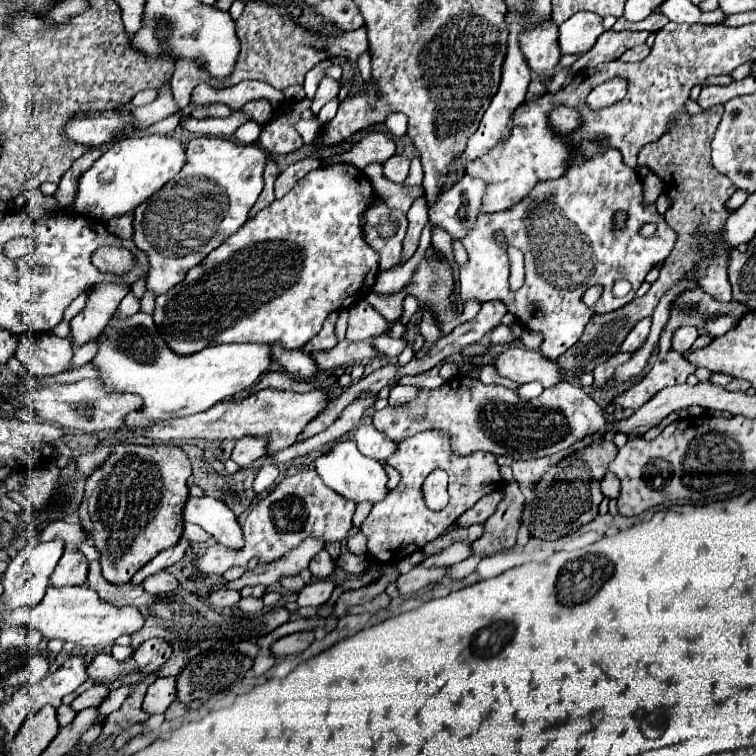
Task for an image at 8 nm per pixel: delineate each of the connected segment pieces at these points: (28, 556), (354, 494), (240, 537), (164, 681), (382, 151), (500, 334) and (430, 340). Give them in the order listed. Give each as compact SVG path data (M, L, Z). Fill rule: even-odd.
M52 540L52 542L40 542L34 546L26 546L22 552L18 552L18 556L8 564L8 570L4 572L4 594L2 594L2 602L6 604L8 610L14 608L32 608L36 604L40 604L40 600L46 594L46 588L50 586L50 576L62 556L64 544L62 540Z
M352 440L336 442L326 454L322 454L322 456L318 456L314 460L314 466L316 466L316 472L322 476L322 480L324 480L324 484L328 488L332 488L340 496L344 496L346 500L352 500L356 504L358 502L372 502L372 504L376 504L388 494L388 490L386 490L388 476L386 476L382 464L378 460L362 456Z
M188 498L184 506L184 520L202 526L206 532L212 532L216 542L232 550L244 548L244 532L238 524L234 512L216 498Z
M158 678L154 684L150 684L146 698L144 698L144 710L148 714L160 714L164 712L172 702L176 700L176 678Z
M374 132L374 134L368 134L366 138L362 138L352 148L352 156L358 162L350 162L350 164L356 166L358 170L364 170L368 164L374 164L374 162L384 164L394 154L396 154L394 140L384 132Z
M500 324L498 328L494 328L492 336L488 336L488 344L496 346L496 344L504 344L504 342L508 342L508 326Z
M424 312L422 324L420 324L420 332L422 332L422 336L426 338L426 344L424 344L424 348L416 354L418 358L420 358L420 356L424 356L424 354L426 354L426 350L428 350L436 340L440 340L440 338L436 336L436 326L432 324L432 316L428 316L428 312Z

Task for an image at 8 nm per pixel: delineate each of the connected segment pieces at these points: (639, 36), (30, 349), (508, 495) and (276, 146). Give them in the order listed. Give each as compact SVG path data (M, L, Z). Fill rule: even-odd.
M604 32L600 36L600 40L596 40L596 46L592 46L584 56L580 56L574 66L570 68L570 72L578 72L578 70L586 70L586 68L596 68L602 62L610 62L610 60L618 60L626 50L644 44L648 38L648 32Z
M52 332L46 334L20 334L20 344L14 356L34 376L54 376L70 370L72 346L68 338L58 338Z
M516 480L506 482L504 500L498 510L488 518L484 536L472 544L474 554L496 554L502 550L510 550L516 544L516 536L520 530L520 516L524 508L524 494L520 492Z
M308 98L294 102L294 104L284 104L280 114L276 116L276 120L264 126L258 144L268 154L290 154L290 152L298 150L304 142L292 124L296 124L300 120L300 112L308 110L308 108L310 108Z

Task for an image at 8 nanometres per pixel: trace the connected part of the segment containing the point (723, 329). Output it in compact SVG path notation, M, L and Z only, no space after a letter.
M721 316L714 322L708 322L706 324L706 332L712 336L712 338L718 338L718 336L724 335L731 328L737 324L737 319L732 316Z

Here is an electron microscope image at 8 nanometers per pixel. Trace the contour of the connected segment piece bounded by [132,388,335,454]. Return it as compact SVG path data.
M266 388L258 390L250 396L246 396L242 402L228 400L228 402L218 402L212 408L198 412L194 416L184 416L184 418L172 418L158 422L150 426L148 430L132 428L140 436L148 436L156 440L158 444L170 442L170 440L192 440L192 438L202 438L202 440L238 440L242 436L266 436L270 438L268 452L278 452L296 442L296 436L304 430L304 426L320 416L329 402L335 396L331 392L314 389L306 394L294 391L279 391Z

